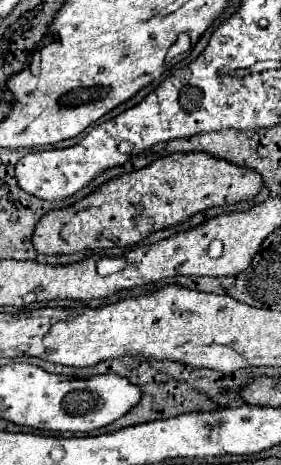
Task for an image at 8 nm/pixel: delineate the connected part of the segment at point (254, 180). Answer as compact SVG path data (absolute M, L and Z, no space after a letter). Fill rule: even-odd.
M176 152L152 164L108 180L72 206L46 212L36 224L32 244L42 254L74 254L92 248L132 246L150 232L180 224L196 212L230 202L252 200L262 188L262 176L206 152ZM116 238L118 242L112 242Z

